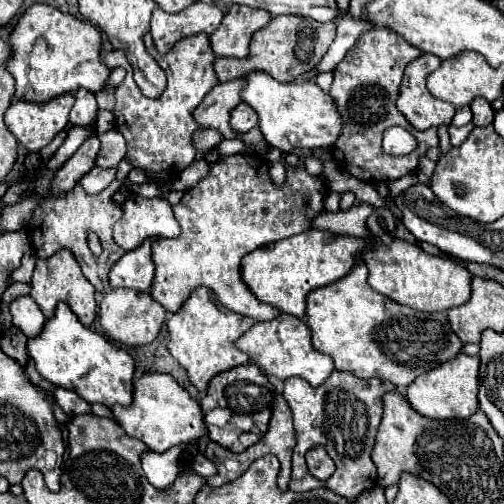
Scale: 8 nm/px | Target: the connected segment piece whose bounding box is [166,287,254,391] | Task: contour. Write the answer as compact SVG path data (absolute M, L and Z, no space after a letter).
M208 287L194 289L190 297L184 301L184 305L168 319L166 325L170 335L168 351L186 369L190 383L196 385L198 391L206 391L210 379L218 373L250 361L246 353L234 347L234 341L254 325L254 319L222 307Z

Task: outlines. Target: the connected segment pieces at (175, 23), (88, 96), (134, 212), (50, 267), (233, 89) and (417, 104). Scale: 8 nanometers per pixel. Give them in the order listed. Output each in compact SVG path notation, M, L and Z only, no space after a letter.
M196 1L196 5L186 7L182 13L166 13L160 7L152 13L152 39L160 53L168 53L174 43L182 37L196 33L214 33L222 21L224 13L216 5Z
M80 87L74 93L74 97L76 97L76 103L74 103L72 111L70 111L70 123L72 125L90 125L90 123L94 123L96 111L98 111L94 95L88 89Z
M134 195L124 203L124 215L122 219L114 225L114 241L124 249L124 251L132 251L136 247L140 247L148 237L178 237L180 235L180 225L172 213L172 207L166 199L162 197L140 197Z
M60 249L58 253L54 253L54 257L36 261L36 269L34 269L34 275L32 275L30 297L38 303L38 307L42 309L42 313L46 317L54 315L54 309L56 309L58 301L66 301L70 305L70 309L76 313L76 317L84 325L90 325L94 321L94 317L96 317L94 287L82 275L82 269L80 269L74 253L70 253L70 249Z
M234 79L228 83L218 83L208 97L194 109L192 117L202 129L216 129L224 137L236 137L228 125L230 111L240 103L240 91L244 89L244 79Z
M422 53L418 59L408 63L404 71L404 79L400 85L400 97L398 97L398 109L406 115L410 125L418 131L426 131L430 127L450 125L452 117L456 115L454 105L434 99L426 89L428 75L440 67L440 59Z

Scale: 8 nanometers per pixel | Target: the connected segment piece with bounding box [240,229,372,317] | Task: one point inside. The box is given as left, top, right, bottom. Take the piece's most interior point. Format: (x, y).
(281, 274)

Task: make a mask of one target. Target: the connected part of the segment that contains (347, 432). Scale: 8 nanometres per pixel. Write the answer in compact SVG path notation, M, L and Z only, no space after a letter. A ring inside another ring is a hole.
M334 371L322 385L310 387L308 381L300 377L290 377L284 381L284 399L288 401L294 415L294 431L296 431L296 447L292 453L292 491L310 491L318 487L328 487L334 493L354 499L364 489L376 487L376 465L370 459L370 451L374 447L374 435L382 417L382 395L394 389L390 381L382 381L378 377L358 379L348 371ZM322 445L332 461L336 463L336 471L328 481L318 481L310 477L304 461L304 453L310 447Z

